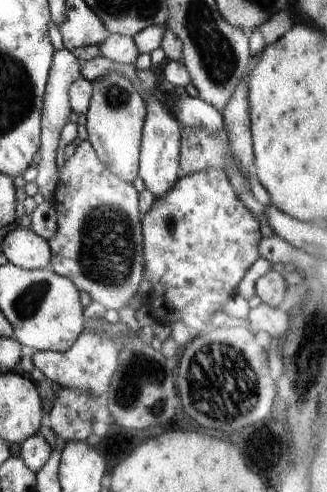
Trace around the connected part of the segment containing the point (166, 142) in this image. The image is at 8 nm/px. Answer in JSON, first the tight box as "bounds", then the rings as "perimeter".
{"bounds":[136,67,182,198],"perimeter":[[[152,67],[142,71],[136,69],[139,77],[144,83],[144,92],[146,97],[143,98],[146,103],[146,118],[144,121],[142,140],[140,143],[140,162],[138,167],[138,176],[141,177],[144,187],[151,191],[153,197],[160,198],[169,193],[174,188],[177,180],[182,177],[180,166],[180,139],[182,127],[177,120],[168,112],[166,104],[160,97],[160,91],[157,89],[153,77]]]}

